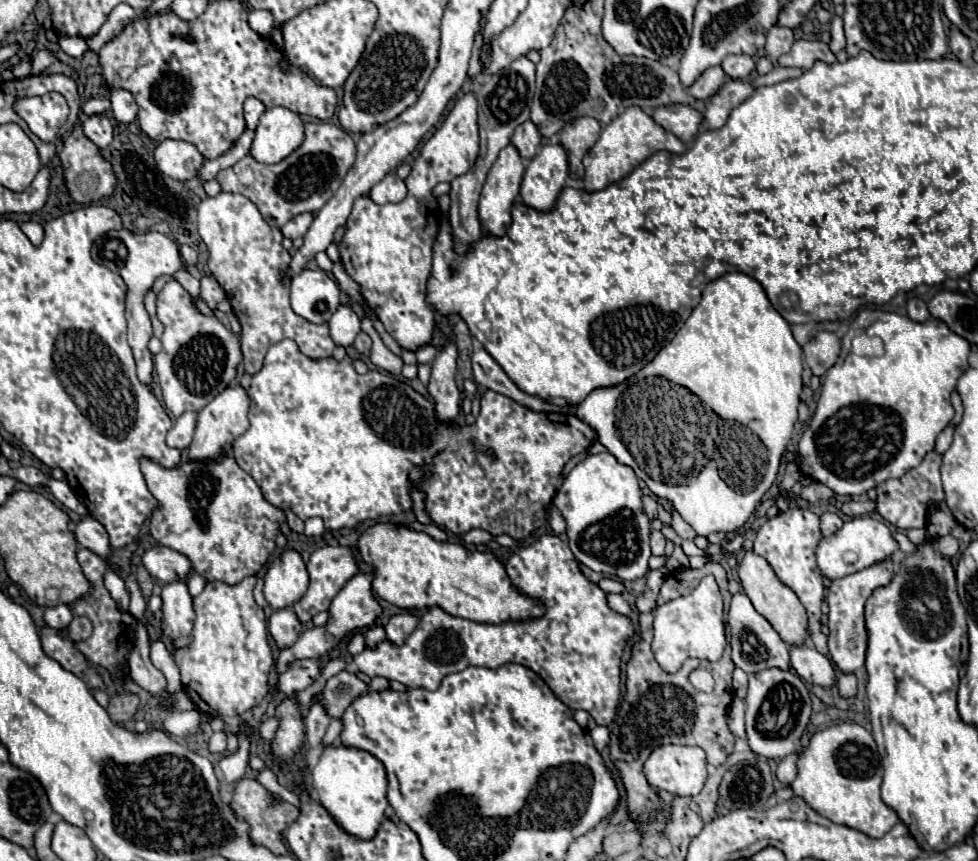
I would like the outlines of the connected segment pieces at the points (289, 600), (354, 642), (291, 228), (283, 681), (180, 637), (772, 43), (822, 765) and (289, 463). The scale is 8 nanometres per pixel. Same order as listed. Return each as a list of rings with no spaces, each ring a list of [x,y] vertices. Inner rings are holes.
[[[284,550],[264,574],[264,596],[274,610],[292,606],[308,588],[306,564],[296,550]]]
[[[356,631],[352,634],[347,642],[347,651],[352,652],[352,655],[357,655],[365,648],[365,636],[362,631]]]
[[[298,214],[296,218],[292,218],[290,222],[286,222],[282,226],[282,234],[286,238],[290,238],[290,240],[296,240],[296,238],[300,238],[300,236],[306,234],[310,222],[312,222],[312,214]]]
[[[318,660],[290,662],[288,670],[278,676],[278,688],[282,694],[290,696],[290,694],[306,690],[310,684],[314,684],[318,674],[320,674],[320,662]]]
[[[170,582],[162,588],[162,638],[170,646],[188,646],[192,642],[192,596],[184,582]]]
[[[772,26],[766,34],[766,54],[768,60],[776,66],[776,58],[780,58],[780,54],[788,54],[788,50],[794,44],[794,36],[790,28],[780,28],[780,26]]]
[[[854,722],[836,724],[812,734],[804,750],[798,750],[798,774],[790,784],[794,794],[804,798],[812,810],[836,824],[860,830],[868,838],[882,838],[898,816],[880,798],[884,768],[872,734]]]
[[[282,340],[278,344],[274,344],[266,358],[264,358],[264,368],[252,376],[252,386],[248,390],[248,396],[252,398],[250,404],[250,428],[248,432],[244,432],[236,442],[234,442],[234,460],[238,462],[238,466],[242,470],[246,470],[256,484],[260,486],[264,498],[284,510],[290,508],[300,520],[312,518],[312,516],[320,516],[324,520],[324,526],[328,526],[330,530],[336,528],[350,528],[350,516],[356,522],[362,520],[376,520],[380,516],[392,516],[392,514],[402,514],[412,510],[412,498],[408,498],[408,470],[412,470],[412,466],[424,466],[424,470],[428,470],[430,478],[424,478],[424,486],[420,486],[426,494],[426,514],[432,518],[432,522],[436,526],[444,526],[454,534],[466,534],[472,528],[480,528],[486,532],[492,532],[492,536],[498,534],[508,534],[514,540],[522,540],[526,536],[530,536],[532,530],[540,528],[542,524],[546,524],[548,514],[550,514],[550,502],[556,496],[556,490],[560,488],[560,482],[564,482],[564,466],[566,462],[588,450],[592,442],[596,442],[596,432],[582,422],[580,418],[572,416],[572,414],[544,414],[544,412],[532,412],[520,404],[516,404],[512,398],[502,396],[494,390],[486,390],[482,394],[482,410],[480,416],[476,418],[474,424],[454,424],[454,422],[442,422],[440,418],[436,418],[434,412],[434,402],[430,398],[424,398],[420,392],[416,392],[410,384],[390,376],[390,374],[382,374],[380,370],[370,370],[366,374],[356,374],[350,358],[346,356],[346,360],[336,362],[334,358],[326,358],[326,360],[310,360],[304,354],[300,354],[298,346],[294,340]],[[488,450],[494,450],[494,456],[488,456]]]

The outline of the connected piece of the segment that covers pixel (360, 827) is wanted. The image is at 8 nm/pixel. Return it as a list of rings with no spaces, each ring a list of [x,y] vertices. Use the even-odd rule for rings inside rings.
[[[328,746],[322,750],[320,762],[312,770],[312,786],[318,794],[318,802],[336,818],[336,824],[356,838],[374,838],[376,830],[384,820],[384,810],[388,806],[386,800],[386,770],[380,760],[376,760],[370,752],[344,748],[344,746]]]

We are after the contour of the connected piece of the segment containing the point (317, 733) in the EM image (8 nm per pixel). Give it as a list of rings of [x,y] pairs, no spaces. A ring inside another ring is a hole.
[[[322,692],[318,694],[318,698],[314,698],[306,718],[304,718],[304,726],[306,726],[306,746],[320,746],[320,740],[326,734],[326,728],[332,720],[332,716],[328,714],[328,710],[320,704]]]

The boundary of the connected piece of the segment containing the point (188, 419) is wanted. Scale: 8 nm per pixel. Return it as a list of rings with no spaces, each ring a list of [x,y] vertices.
[[[188,410],[184,412],[172,426],[172,430],[168,432],[168,438],[166,438],[166,444],[172,446],[172,448],[188,448],[192,444],[192,434],[196,430],[196,414],[194,410]]]

